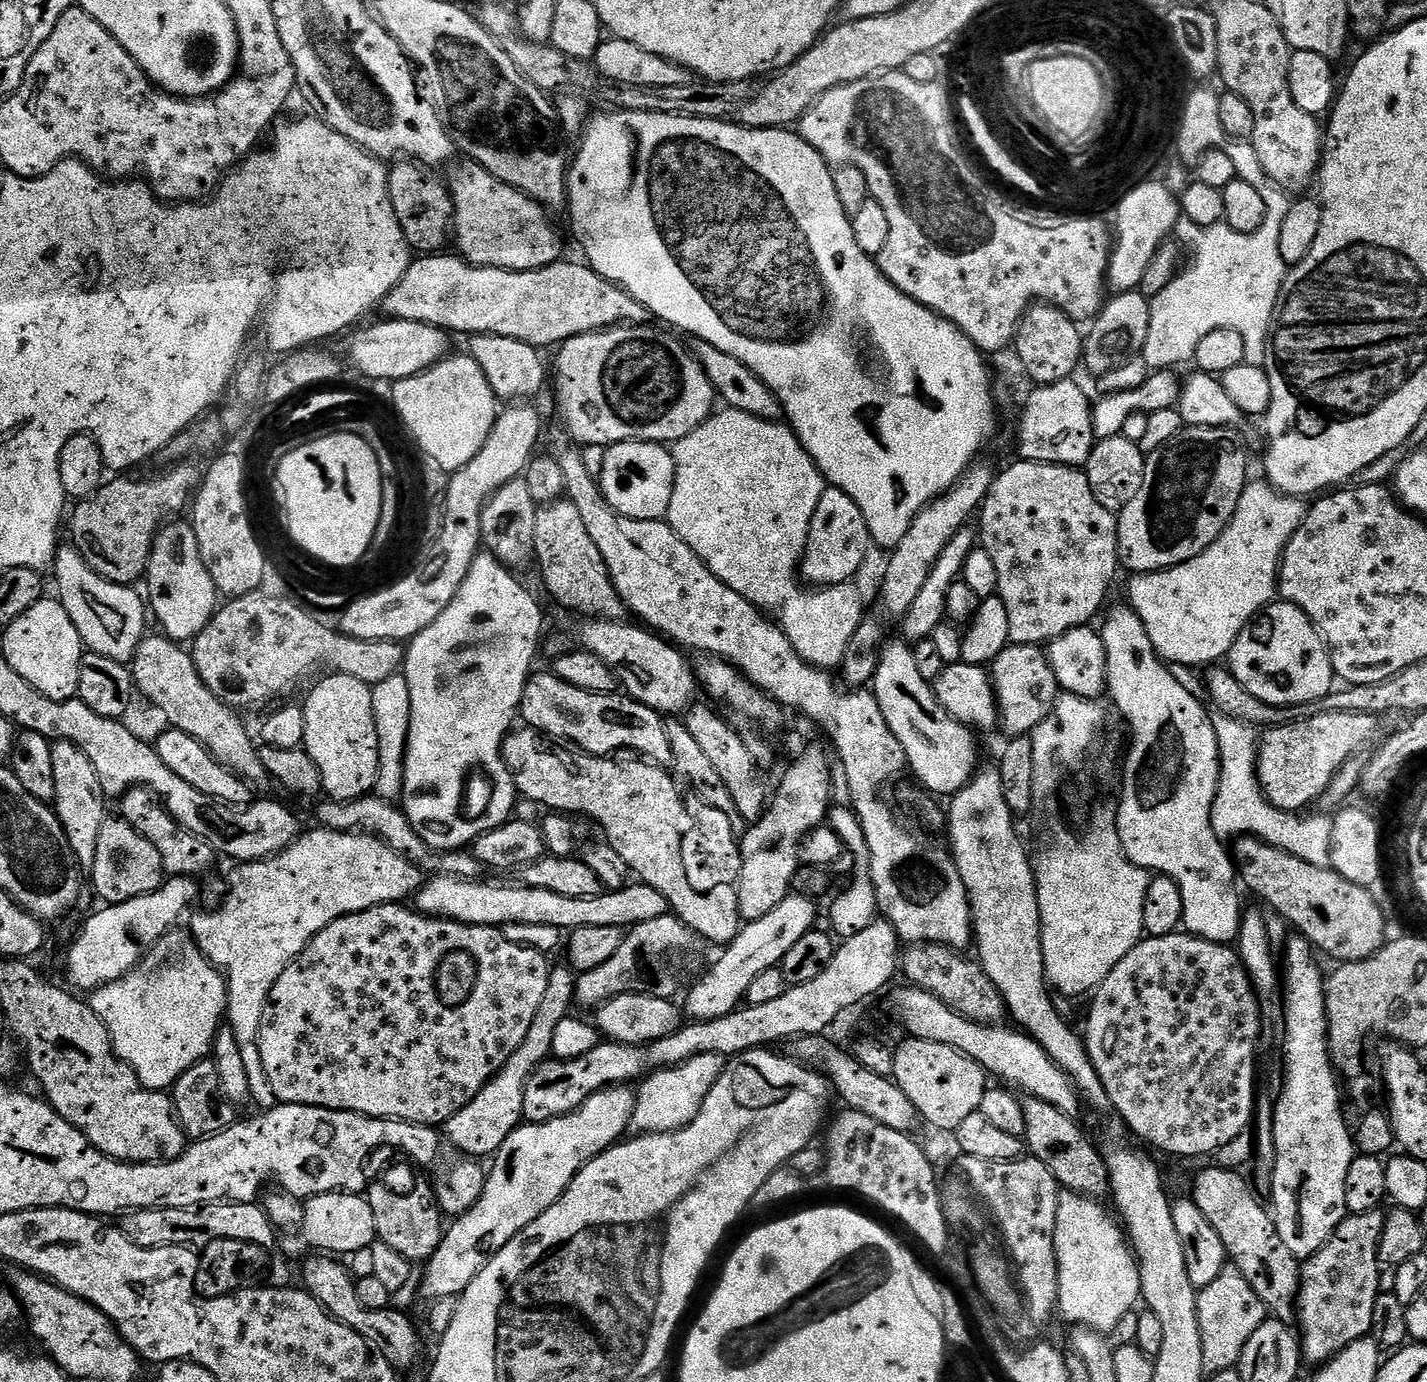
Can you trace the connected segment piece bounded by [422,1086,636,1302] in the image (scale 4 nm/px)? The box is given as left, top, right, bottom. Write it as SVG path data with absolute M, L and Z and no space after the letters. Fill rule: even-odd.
M609 1086L601 1090L601 1092L594 1093L590 1098L586 1098L586 1102L581 1108L575 1108L570 1114L559 1116L553 1120L547 1120L541 1124L529 1124L527 1122L521 1123L519 1128L515 1128L510 1134L510 1138L506 1138L506 1142L502 1142L502 1146L496 1151L494 1159L491 1161L490 1167L486 1172L486 1179L484 1182L484 1192L480 1195L480 1201L476 1203L470 1211L464 1213L463 1216L457 1216L451 1221L452 1225L447 1225L442 1242L438 1246L438 1250L432 1255L432 1259L427 1261L423 1267L424 1270L424 1288L422 1284L422 1292L429 1296L429 1301L435 1302L438 1300L447 1300L449 1298L459 1297L460 1293L466 1290L466 1286L470 1286L470 1282L474 1282L474 1278L479 1272L487 1266L494 1258L494 1254L498 1254L498 1250L502 1250L502 1246L506 1246L506 1242L510 1242L520 1231L526 1226L530 1226L530 1222L534 1222L546 1210L550 1210L550 1206L554 1206L554 1202L558 1202L558 1198L562 1198L562 1194L570 1186L570 1182L588 1165L596 1156L603 1154L613 1144L617 1143L629 1131L632 1123L632 1115L634 1114L634 1106L636 1105L636 1092L628 1086Z

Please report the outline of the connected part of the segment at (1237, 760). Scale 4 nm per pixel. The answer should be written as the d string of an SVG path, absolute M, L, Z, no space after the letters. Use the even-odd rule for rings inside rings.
M1217 715L1213 719L1212 725L1214 726L1214 734L1218 734L1218 750L1220 751L1220 781L1218 782L1218 790L1216 791L1216 797L1214 798L1214 806L1212 807L1212 825L1214 826L1214 834L1218 834L1221 840L1228 842L1233 838L1239 838L1242 836L1256 836L1260 840L1264 840L1267 844L1272 844L1276 848L1286 850L1290 854L1294 854L1298 858L1302 858L1306 862L1310 862L1314 866L1322 866L1323 868L1329 867L1332 862L1332 820L1329 817L1324 816L1304 816L1308 814L1297 814L1294 812L1284 812L1280 808L1274 807L1274 805L1264 797L1264 792L1260 788L1260 780L1256 777L1256 753L1258 751L1258 732L1250 724L1243 724L1238 722L1234 718L1229 716Z

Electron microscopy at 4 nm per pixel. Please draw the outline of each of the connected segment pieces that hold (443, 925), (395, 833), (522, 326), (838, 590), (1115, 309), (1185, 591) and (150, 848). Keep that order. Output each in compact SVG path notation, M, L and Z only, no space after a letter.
M403 903L379 904L370 910L346 914L330 922L330 926L318 933L306 950L302 950L302 954L298 954L298 958L294 958L294 962L290 962L282 974L278 974L264 1004L258 1050L262 1054L266 1078L270 1078L270 1087L274 1089L279 1103L305 1104L335 1112L357 1112L379 1120L405 1120L411 1124L442 1126L450 1117L458 1114L462 1106L469 1104L492 1081L510 1054L522 1046L522 1038L526 1038L526 1030L530 1030L534 1014L538 1014L542 994L546 994L549 957L537 948L510 942L499 927L460 924L457 920L441 920L404 907L408 906Z
M369 794L351 800L350 802L324 802L317 810L316 816L323 827L335 832L359 832L369 836L378 836L385 840L398 854L402 854L412 864L419 866L425 873L439 874L442 876L453 876L463 880L478 880L485 875L486 869L471 851L461 850L459 852L433 852L422 838L410 826L403 807L397 806L393 801L383 800L382 797Z
M424 254L413 259L406 270L402 282L385 298L382 312L394 320L409 320L419 324L429 324L442 328L449 334L468 332L473 336L501 336L526 342L537 350L545 350L553 344L559 346L565 340L601 332L604 328L614 328L622 324L649 323L650 313L642 302L638 302L619 284L612 284L598 275L587 263L564 264L557 262L545 268L535 268L533 272L511 272L501 268L479 268L459 255Z
M725 407L723 411L717 411L713 414L707 422L702 426L698 426L698 430L694 430L694 434L686 434L686 438L682 438L677 444L671 445L670 451L674 458L676 477L674 478L674 494L670 498L666 522L678 534L678 538L682 538L682 542L686 542L686 546L690 546L690 550L694 550L694 554L698 554L698 558L702 558L702 562L706 567L722 582L726 582L726 586L730 586L730 590L742 594L742 598L746 598L751 604L755 604L757 608L775 617L780 627L784 629L786 638L794 646L796 653L807 664L821 670L839 669L848 649L850 638L854 638L858 626L866 616L864 604L860 601L860 592L858 589L852 588L856 586L851 583L817 590L815 587L805 586L798 575L802 568L804 547L808 541L810 522L814 518L814 510L818 510L818 498L822 498L826 487L824 475L818 470L818 466L812 461L810 454L802 446L802 442L796 437L796 433L792 431L787 423L764 420L761 416L746 414L742 410L734 410L730 407Z
M1137 290L1113 295L1101 308L1098 319L1091 325L1093 328L1087 329L1082 364L1085 369L1088 367L1093 372L1093 377L1108 376L1137 354L1143 353L1146 334L1150 330L1152 306L1149 297L1144 297L1142 293L1143 291Z
M1249 479L1244 485L1234 518L1230 518L1226 530L1222 530L1222 534L1218 534L1214 543L1198 554L1198 558L1161 572L1146 572L1131 577L1127 603L1142 618L1146 634L1150 634L1150 642L1154 642L1154 650L1160 659L1169 665L1196 670L1199 664L1212 666L1223 661L1244 627L1273 603L1277 595L1280 557L1298 526L1302 526L1309 505L1299 496L1285 496L1267 479L1259 479Z
M105 819L102 834L98 834L98 850L94 853L94 866L90 870L92 884L105 905L127 902L139 895L150 894L164 884L166 873L162 857L154 845L124 819Z

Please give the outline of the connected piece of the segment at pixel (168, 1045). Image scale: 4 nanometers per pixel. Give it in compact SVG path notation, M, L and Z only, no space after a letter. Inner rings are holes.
M168 934L157 941L144 956L142 963L123 976L123 979L102 985L91 993L90 1003L94 1014L102 1018L112 1039L116 1055L130 1065L146 1088L153 1092L171 1089L176 1079L190 1066L205 1059L213 1051L216 1033L226 1020L228 1011L228 982L223 972L215 968L200 952L191 935Z

